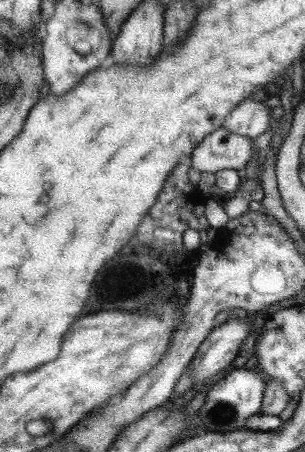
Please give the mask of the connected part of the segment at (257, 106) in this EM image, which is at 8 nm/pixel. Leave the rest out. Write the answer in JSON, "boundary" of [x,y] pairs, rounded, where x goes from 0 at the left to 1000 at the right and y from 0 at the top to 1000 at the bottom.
{"boundary":[[[823,217],[793,221],[731,263],[728,281],[751,288],[757,296],[784,296],[784,301],[833,310],[885,279],[895,226],[885,221],[830,223]]]}

